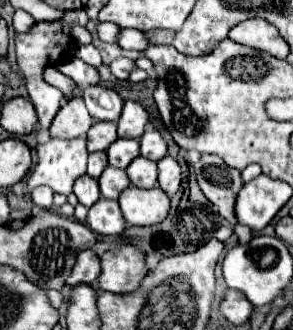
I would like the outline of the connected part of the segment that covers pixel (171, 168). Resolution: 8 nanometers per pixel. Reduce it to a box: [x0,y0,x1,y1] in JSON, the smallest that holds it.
[157,155,181,197]

